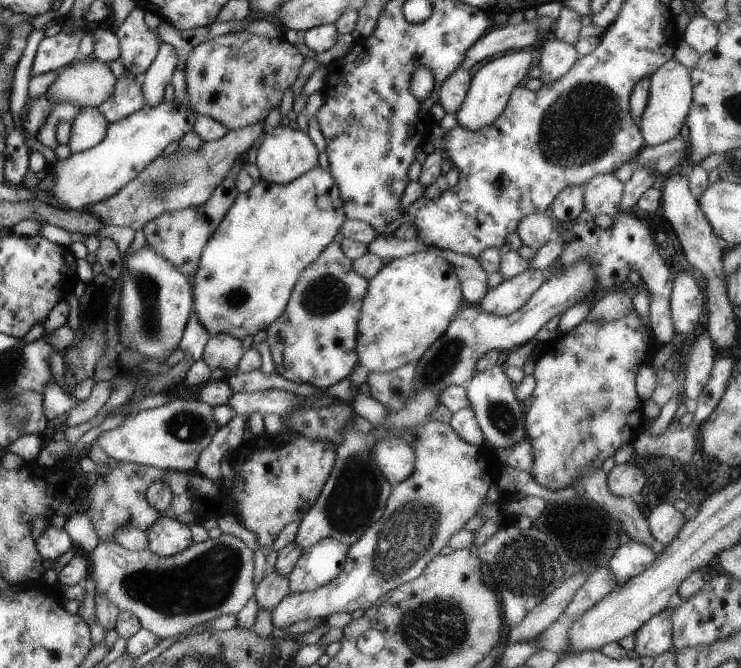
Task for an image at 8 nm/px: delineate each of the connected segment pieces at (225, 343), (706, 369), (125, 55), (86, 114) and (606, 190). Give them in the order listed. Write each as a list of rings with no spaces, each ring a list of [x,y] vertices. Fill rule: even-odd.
[[[218,334],[218,336],[212,336],[208,340],[202,360],[212,370],[224,370],[227,376],[236,371],[244,354],[242,339],[234,338],[230,334]]]
[[[707,330],[695,340],[691,348],[691,356],[684,370],[686,383],[684,395],[698,401],[702,390],[710,380],[715,362],[716,349]]]
[[[136,6],[115,32],[124,69],[134,76],[146,73],[160,49],[158,36],[148,28],[144,17],[145,12]]]
[[[80,107],[78,115],[72,120],[70,140],[68,140],[68,146],[72,153],[80,153],[97,146],[106,137],[108,126],[109,123],[97,107]]]
[[[598,174],[583,188],[583,202],[590,213],[594,216],[601,213],[616,216],[619,212],[624,184],[615,175]]]

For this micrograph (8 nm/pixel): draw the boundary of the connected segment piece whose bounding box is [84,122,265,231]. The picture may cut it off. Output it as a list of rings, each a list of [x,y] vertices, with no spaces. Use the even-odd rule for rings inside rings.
[[[256,122],[240,130],[231,130],[222,139],[205,143],[200,150],[179,148],[168,157],[160,156],[118,190],[117,194],[94,205],[88,205],[84,210],[104,225],[130,227],[138,231],[164,212],[201,206],[210,199],[215,187],[226,177],[235,160],[244,157],[254,140],[263,137],[264,126],[265,122]]]

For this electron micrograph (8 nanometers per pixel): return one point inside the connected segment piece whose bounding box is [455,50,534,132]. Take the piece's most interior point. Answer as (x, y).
(490, 89)

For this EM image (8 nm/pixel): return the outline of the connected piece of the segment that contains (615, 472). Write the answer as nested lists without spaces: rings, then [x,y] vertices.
[[[615,464],[608,474],[607,486],[609,492],[620,499],[640,496],[643,488],[646,487],[648,476],[643,470],[634,464]]]

